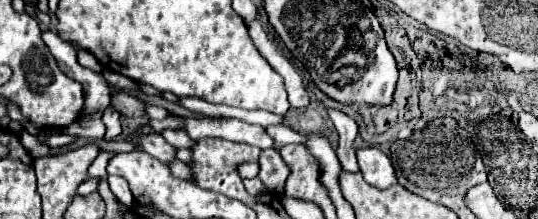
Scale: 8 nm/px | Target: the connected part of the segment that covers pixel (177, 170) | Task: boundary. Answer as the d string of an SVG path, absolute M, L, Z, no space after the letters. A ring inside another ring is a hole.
M173 160L171 164L167 164L169 166L169 172L171 172L171 176L175 176L175 178L189 178L191 176L191 170L189 170L189 166L185 164L185 162L181 162L181 160Z

